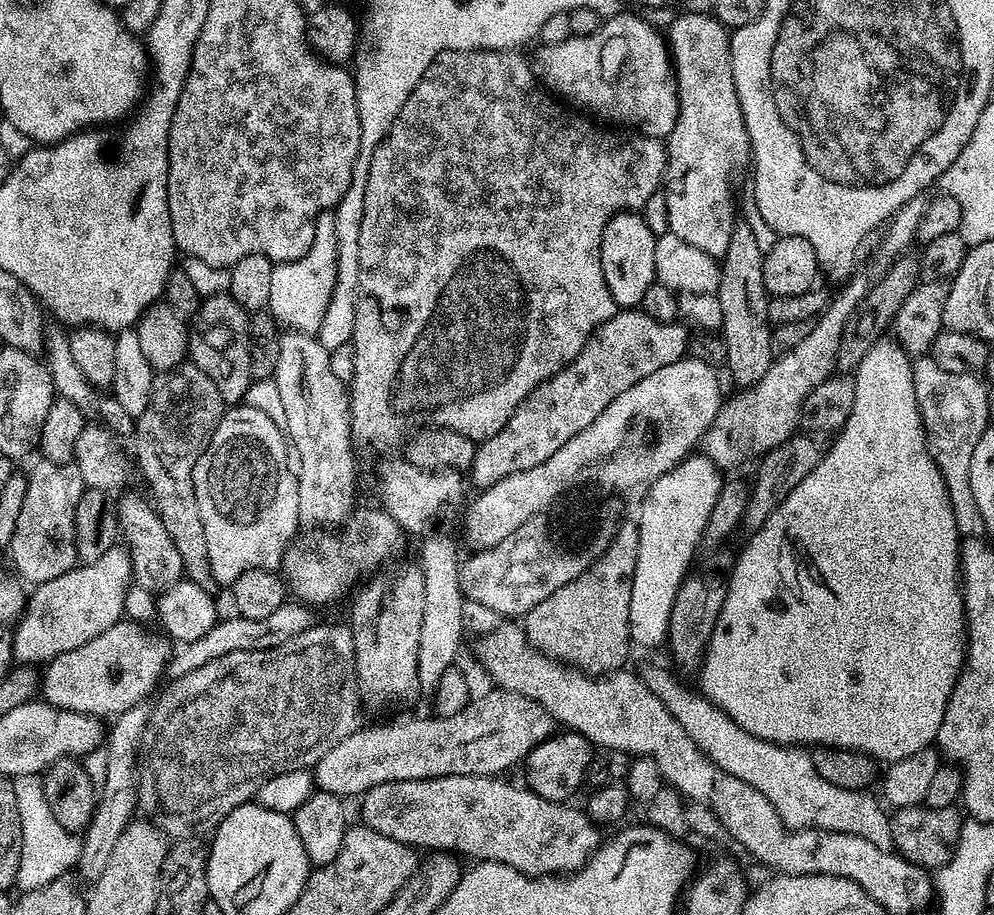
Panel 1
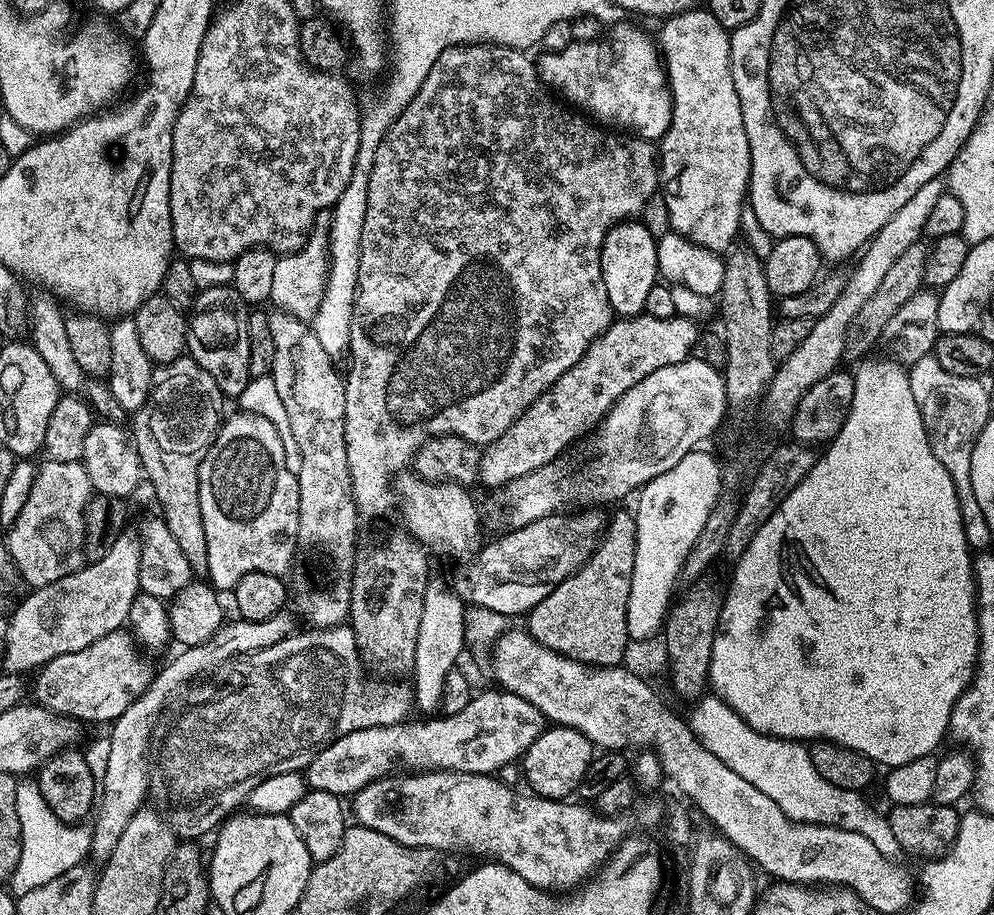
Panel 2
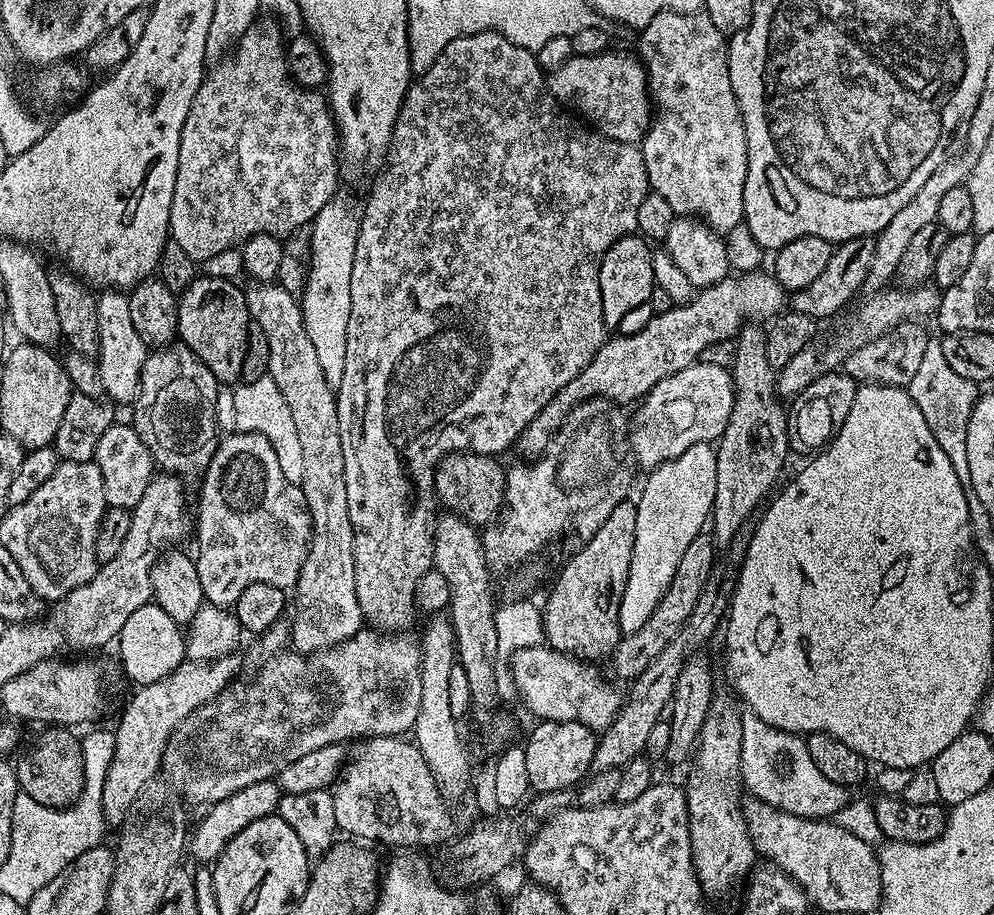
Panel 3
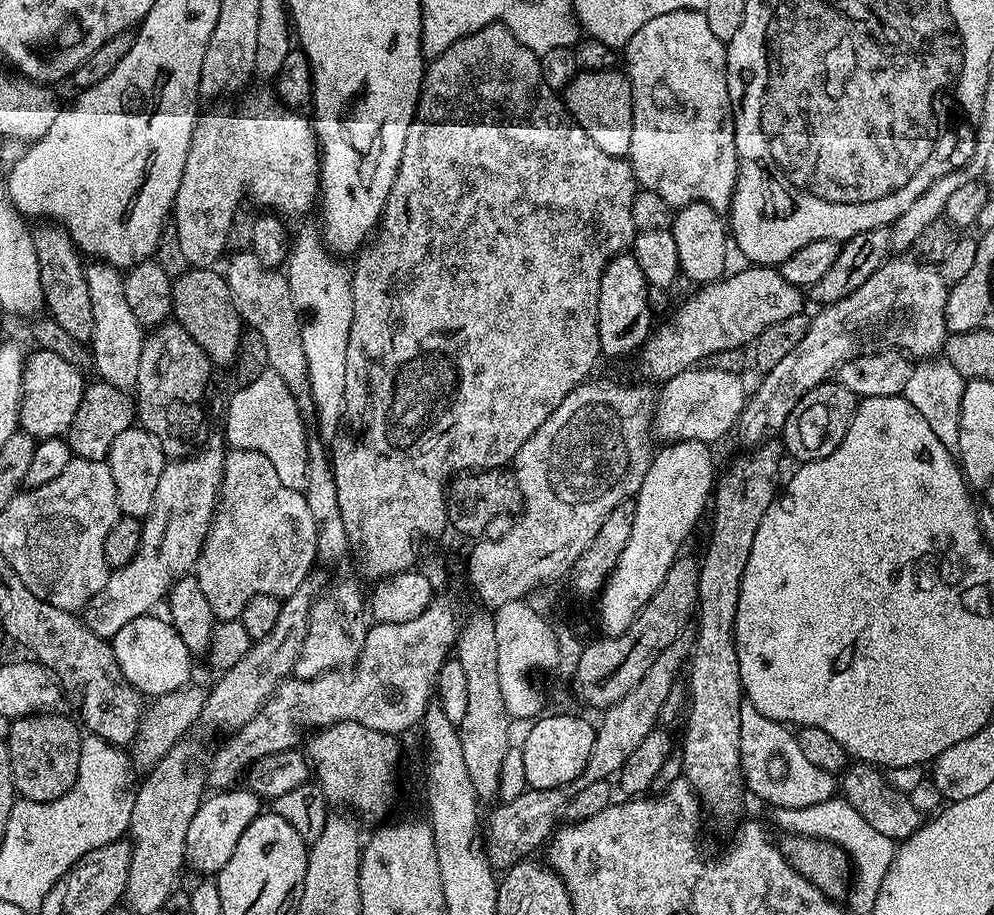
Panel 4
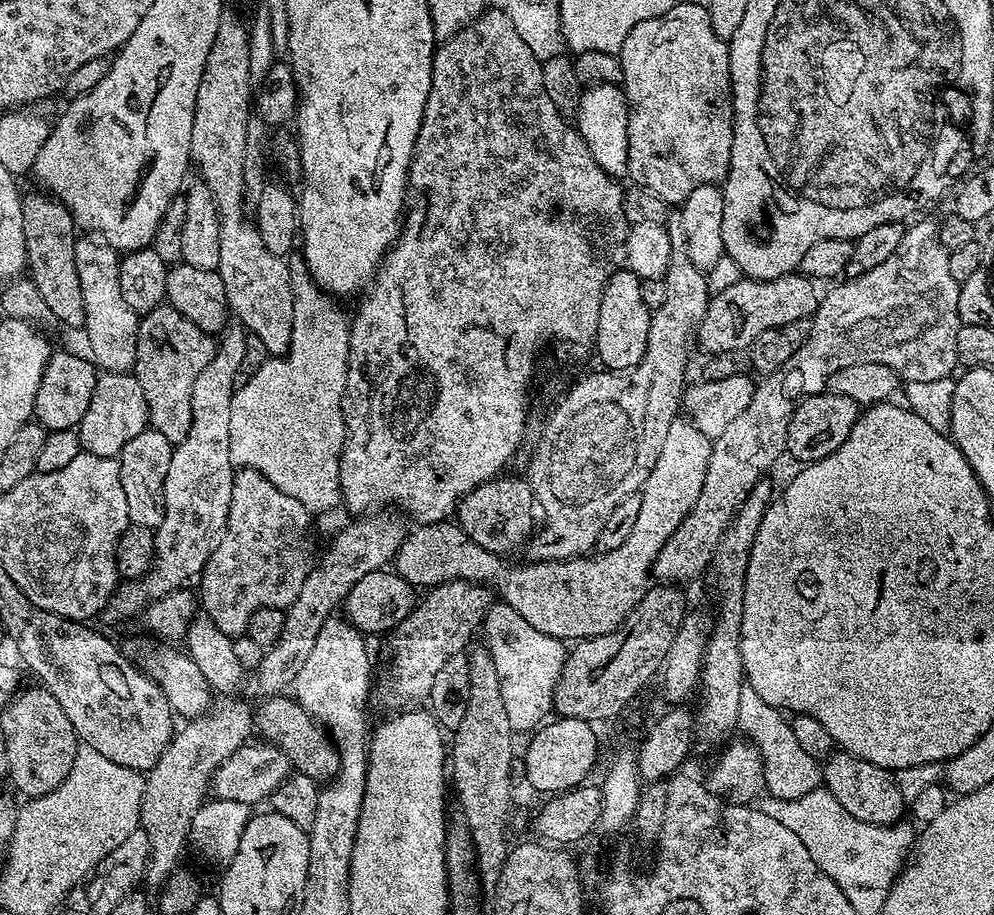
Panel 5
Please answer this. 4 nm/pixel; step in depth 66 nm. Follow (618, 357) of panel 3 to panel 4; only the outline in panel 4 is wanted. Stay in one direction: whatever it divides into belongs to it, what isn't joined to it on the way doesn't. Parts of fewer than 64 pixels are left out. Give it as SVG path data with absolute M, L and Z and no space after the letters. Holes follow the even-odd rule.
M749 266L742 274L714 280L696 290L676 313L673 311L672 321L665 328L657 327L649 335L638 353L640 368L649 381L671 382L678 374L707 361L709 356L751 345L766 326L804 312L804 300L806 304L805 293L786 282L772 266Z

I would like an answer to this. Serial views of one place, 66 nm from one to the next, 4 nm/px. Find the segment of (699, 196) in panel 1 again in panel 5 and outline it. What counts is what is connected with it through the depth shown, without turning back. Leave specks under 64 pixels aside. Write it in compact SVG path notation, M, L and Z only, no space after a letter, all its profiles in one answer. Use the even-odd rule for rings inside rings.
M673 3L666 14L658 14L658 18L646 18L646 22L638 22L630 34L626 34L626 42L622 42L618 57L622 68L622 87L628 103L628 176L633 185L658 194L670 206L683 204L684 199L698 186L703 184L719 185L728 174L730 166L730 150L732 149L732 75L730 74L730 58L728 57L729 41L718 38L714 34L714 26L710 26L710 14L703 3Z

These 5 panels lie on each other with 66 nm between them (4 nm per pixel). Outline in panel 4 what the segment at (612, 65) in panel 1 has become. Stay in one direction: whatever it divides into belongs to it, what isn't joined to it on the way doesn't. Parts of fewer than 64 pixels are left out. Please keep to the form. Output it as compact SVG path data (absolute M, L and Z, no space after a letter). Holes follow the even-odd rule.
M612 68L577 71L562 92L565 108L606 154L627 157L632 129L632 91L627 75Z

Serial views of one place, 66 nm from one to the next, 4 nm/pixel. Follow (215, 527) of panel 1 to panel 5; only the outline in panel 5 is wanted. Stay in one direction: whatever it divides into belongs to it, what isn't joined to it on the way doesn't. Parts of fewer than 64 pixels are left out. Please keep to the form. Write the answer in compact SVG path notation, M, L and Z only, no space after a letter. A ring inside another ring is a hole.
M241 468L232 477L232 493L230 494L230 514L228 515L228 529L224 535L224 541L218 546L218 550L214 552L210 558L210 562L206 562L204 571L198 577L198 585L200 584L200 592L198 591L198 600L202 605L203 615L209 616L214 622L214 626L218 626L218 630L222 630L222 634L233 638L241 637L248 631L248 623L252 615L260 608L283 608L288 609L294 602L294 598L298 598L298 590L302 590L302 582L306 582L306 578L310 574L314 563L314 555L316 544L312 541L312 520L309 510L306 506L302 506L302 502L298 502L296 498L290 498L288 494L282 494L282 490L278 490L278 486L274 486L274 482L270 482L262 473L253 468Z

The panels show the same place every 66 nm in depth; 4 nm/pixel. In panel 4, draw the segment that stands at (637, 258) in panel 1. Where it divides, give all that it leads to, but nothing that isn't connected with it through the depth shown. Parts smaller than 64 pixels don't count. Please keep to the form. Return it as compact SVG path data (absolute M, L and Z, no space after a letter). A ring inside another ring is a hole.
M621 254L613 258L602 274L598 322L600 323L600 350L605 357L628 356L639 353L653 327L654 314L648 305L649 282L642 274L635 256Z

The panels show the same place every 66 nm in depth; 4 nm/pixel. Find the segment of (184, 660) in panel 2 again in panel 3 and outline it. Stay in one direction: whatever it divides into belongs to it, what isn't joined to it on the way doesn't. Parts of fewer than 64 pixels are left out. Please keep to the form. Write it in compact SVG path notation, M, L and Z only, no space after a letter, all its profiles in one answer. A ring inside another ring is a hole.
M236 654L224 656L209 663L185 662L172 671L169 676L153 684L145 684L135 689L132 701L124 708L120 716L120 725L116 728L116 745L112 748L112 762L102 776L102 808L104 819L109 825L119 826L128 817L130 806L138 794L142 794L142 786L146 786L161 771L160 763L168 745L168 739L174 730L192 712L204 704L211 704L221 692L229 687L228 679L240 668L240 660Z

